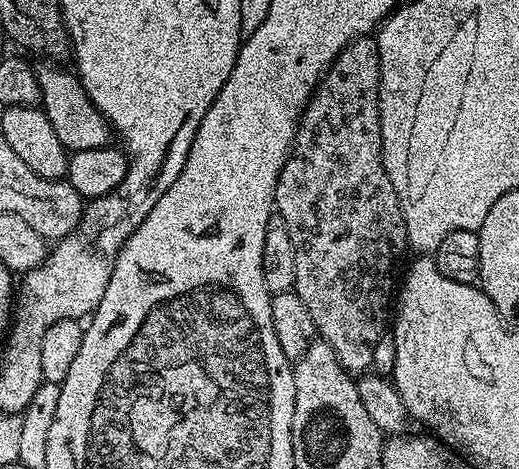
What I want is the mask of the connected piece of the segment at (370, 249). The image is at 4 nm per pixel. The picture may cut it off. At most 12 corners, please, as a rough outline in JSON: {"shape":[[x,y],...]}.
{"shape":[[347,44],[273,191],[293,290],[368,372],[410,250],[381,54]]}

